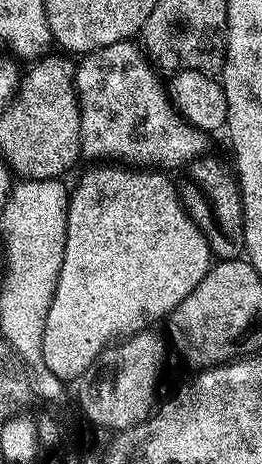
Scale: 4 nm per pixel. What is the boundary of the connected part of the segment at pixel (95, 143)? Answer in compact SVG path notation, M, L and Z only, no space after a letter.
M134 40L118 41L109 47L86 54L78 62L75 89L79 92L82 152L103 157L99 159L124 159L126 162L143 167L162 167L167 171L175 168L178 170L186 166L188 161L195 157L202 157L208 152L208 134L201 129L194 129L175 112L164 82L163 85L159 82L160 74L153 68L144 50L135 44Z

